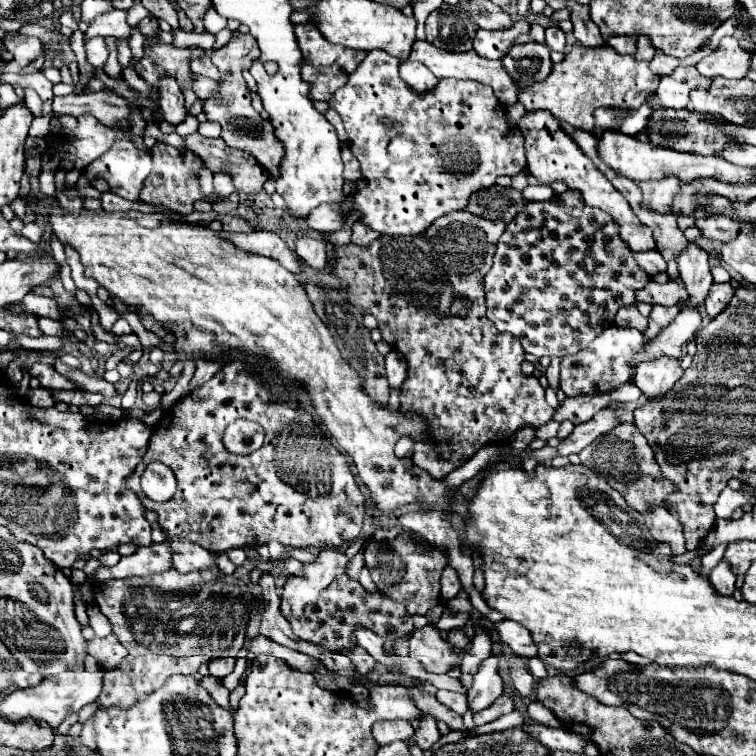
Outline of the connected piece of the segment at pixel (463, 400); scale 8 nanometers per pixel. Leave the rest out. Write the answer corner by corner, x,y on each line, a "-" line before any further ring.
452,212
438,218
438,222
422,234
380,236
368,246
348,244
334,252
334,272
348,282
350,304
362,314
372,314
378,320
382,338
406,356
408,378
402,384
400,404
408,410
424,410
422,416
428,420
428,440
442,444
436,448
430,442
410,442
410,438
402,438
396,446
396,454
410,458
416,466
426,466
434,478
444,478
452,472
451,461
461,465
486,444
508,444
520,428
540,428
554,414
554,408
550,408
544,398
540,380
520,370
524,350
518,338
498,332
486,316
484,276
494,256
494,252
486,250
496,250
504,228
502,222
494,224
466,212

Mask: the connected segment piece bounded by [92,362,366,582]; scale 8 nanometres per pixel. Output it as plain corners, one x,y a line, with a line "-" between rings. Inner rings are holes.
232,362
232,364
226,364
224,368
220,368
204,386
200,386
200,388
188,392
186,396
182,396
182,398
158,420
158,424
154,426
154,438
150,438
150,450
148,450
148,454
144,456
142,464
138,464
138,468
134,470
134,474
126,480
126,486
130,486
130,490
134,490
134,492
142,498
142,504
144,504
148,510
154,510
154,512
158,514
158,524
162,526
162,532
164,532
166,540
160,542
160,544
154,542
154,544
146,546
146,548
138,548
132,556
122,556
120,562
118,562
116,566
112,566
112,568
100,566
100,568
96,570
96,574
92,576
92,580
96,578
98,582
110,580
110,578
150,576
150,574
158,574
158,572
170,570
170,568
172,568
170,540
172,540
174,536
178,536
178,538
188,538
188,540
192,540
192,542
200,544
202,548
206,548
206,550
210,550
210,552
216,552
216,554
226,552
226,550
232,550
232,548
258,548
258,546
268,544
270,540
278,540
278,542
282,542
282,544
286,544
286,546
292,546
292,548
310,548
310,546
340,548
344,542
359,537
363,525
364,512
366,512
364,496
362,496
362,492
360,492
360,488
358,488
358,484
356,484
356,480
354,480
354,476
352,476
352,472
350,472
350,468
348,468
348,462
346,462
344,454
326,438
326,434
316,426
316,422
312,420
312,416
310,416
308,412
304,412
304,410
298,408
298,398
296,398
296,396
280,396
280,398
270,396
270,394
260,386
260,378
254,376
254,374
250,374
250,372
246,370
246,366
240,364
240,362
-
238,418
246,418
246,420
258,422
258,424
264,426
264,432
266,432
266,440
264,440
262,448
260,448
258,452
250,454
250,456
236,456
236,454
230,454
230,452
224,448
224,444
222,444
222,436
224,436
226,426
228,426
230,422
234,422
234,420
238,420
-
150,462
162,462
162,464
166,464
166,466
174,472
174,476
176,476
176,480
178,480
178,490
176,490
174,498
170,498
168,502
152,502
152,500
148,500
148,498
144,496
144,492
142,492
142,488
140,488
142,472
146,470
146,466
148,466

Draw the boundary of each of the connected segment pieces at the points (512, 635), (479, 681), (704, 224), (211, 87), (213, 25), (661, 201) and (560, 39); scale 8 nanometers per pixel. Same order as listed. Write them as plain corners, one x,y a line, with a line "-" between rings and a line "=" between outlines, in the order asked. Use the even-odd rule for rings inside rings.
514,620
496,622
494,630
496,630
500,642
508,644
512,648
512,652
516,652
518,656
524,656
524,658
536,656
536,646
530,638
530,632
524,626
518,626
518,622
514,622
=
490,656
482,662
478,674
474,676
474,684
468,690
468,710
472,714
492,706
502,696
502,678
498,676
498,658
=
702,218
702,220
696,220
696,226
700,228
704,238
716,240
716,242
730,242
732,236
736,236
740,230
728,218
=
194,74
194,94
200,100
208,100
208,98
212,98
212,96
218,94
218,82
212,80
212,78
=
208,10
206,12
206,18
204,18
204,26
206,26
208,32
216,34
216,32
220,32
220,30
226,28
226,20
222,16
218,16
216,10
=
666,178
666,182
646,182
642,186
642,208
656,214
672,214
672,202
678,194
678,182
=
552,24
546,28
546,44
552,48
552,50
558,50
558,52
564,52
564,32
560,30
558,24

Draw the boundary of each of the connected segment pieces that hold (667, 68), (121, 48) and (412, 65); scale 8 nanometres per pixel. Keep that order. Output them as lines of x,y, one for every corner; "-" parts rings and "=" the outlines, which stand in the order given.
659,52
650,62
650,69
657,74
670,75
677,67
681,66
679,65
679,59
=
116,38
116,48
118,48
118,62
120,62
122,68
126,68
130,64
130,46
128,46
128,40
=
410,60
400,64
400,76
416,92
426,92
426,90
434,88
438,82
438,78
434,78
434,74
430,74
430,70
426,70
426,66
422,66
420,62
410,62

